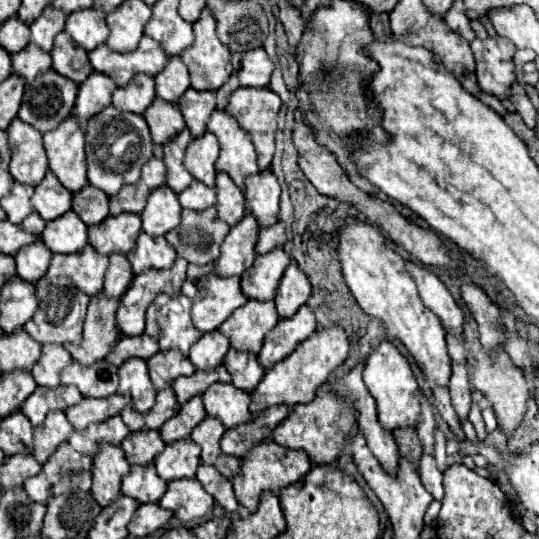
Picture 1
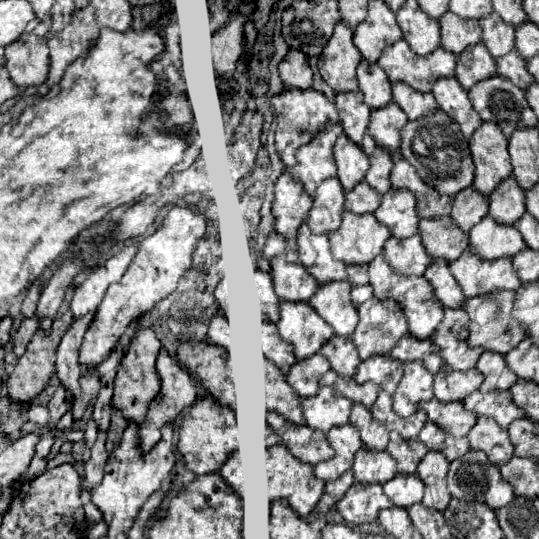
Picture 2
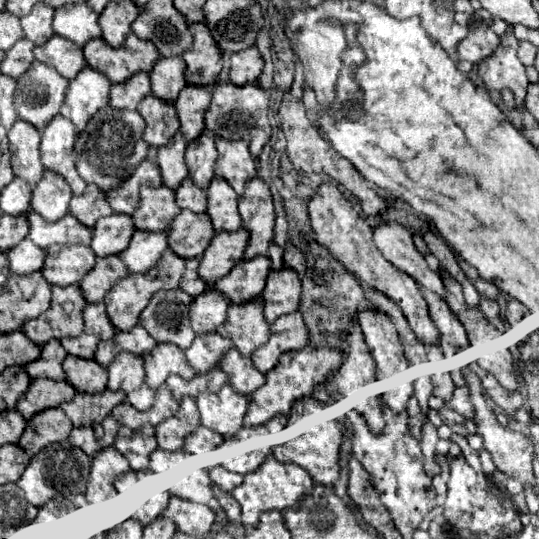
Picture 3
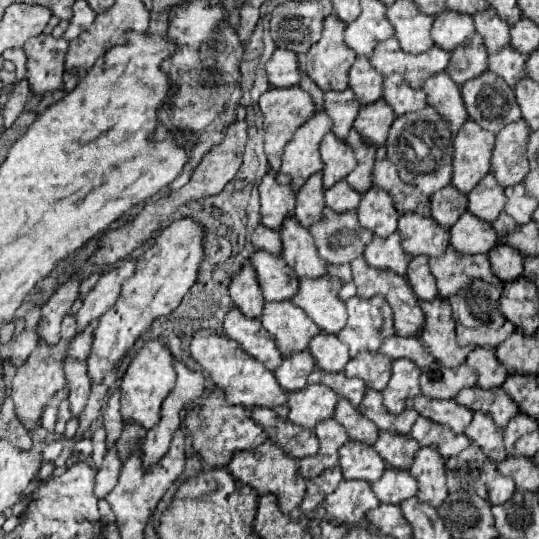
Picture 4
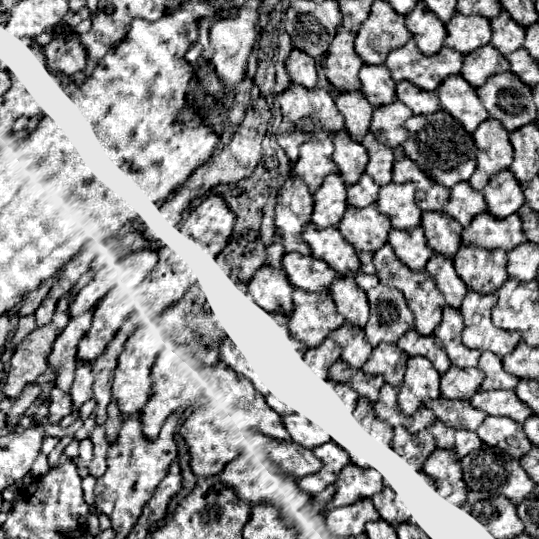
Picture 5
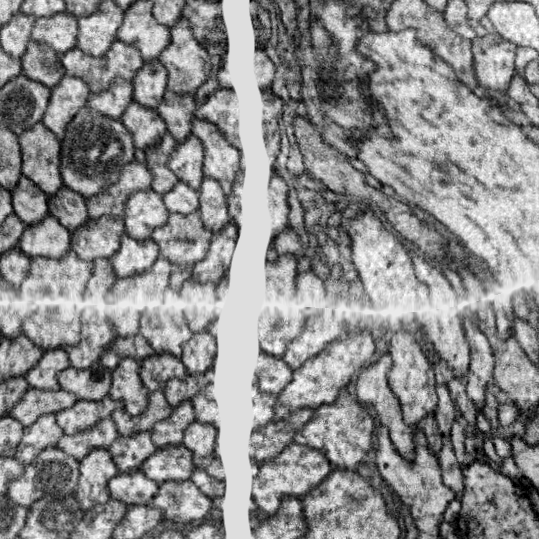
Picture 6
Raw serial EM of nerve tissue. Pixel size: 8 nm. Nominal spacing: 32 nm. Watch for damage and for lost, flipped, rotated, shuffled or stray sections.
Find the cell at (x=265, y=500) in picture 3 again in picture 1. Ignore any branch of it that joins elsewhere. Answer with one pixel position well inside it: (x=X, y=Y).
(x=267, y=466)

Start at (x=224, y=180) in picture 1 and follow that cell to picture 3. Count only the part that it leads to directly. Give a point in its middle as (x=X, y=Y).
(x=224, y=209)

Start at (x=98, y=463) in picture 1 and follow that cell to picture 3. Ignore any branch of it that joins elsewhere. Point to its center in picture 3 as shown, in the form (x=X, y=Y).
(x=111, y=464)

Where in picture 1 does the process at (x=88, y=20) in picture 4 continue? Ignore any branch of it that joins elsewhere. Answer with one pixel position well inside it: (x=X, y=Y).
(x=458, y=22)

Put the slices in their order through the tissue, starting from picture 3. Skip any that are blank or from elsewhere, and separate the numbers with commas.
3, 5, 2, 6, 4, 1

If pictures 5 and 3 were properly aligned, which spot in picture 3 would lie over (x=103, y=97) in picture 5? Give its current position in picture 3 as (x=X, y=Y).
(x=443, y=90)

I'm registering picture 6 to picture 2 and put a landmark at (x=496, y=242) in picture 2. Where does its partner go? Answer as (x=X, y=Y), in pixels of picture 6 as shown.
(x=45, y=244)

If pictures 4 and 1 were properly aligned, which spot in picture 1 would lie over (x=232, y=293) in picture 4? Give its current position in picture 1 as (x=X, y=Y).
(x=306, y=293)

